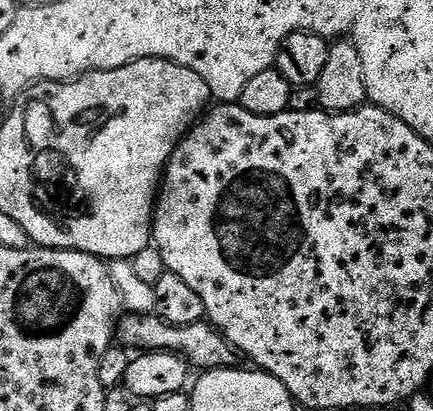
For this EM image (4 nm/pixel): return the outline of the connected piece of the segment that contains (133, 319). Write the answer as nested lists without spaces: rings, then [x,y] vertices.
[[[130,311],[117,322],[116,337],[126,347],[139,345],[137,348],[142,351],[175,353],[198,371],[233,369],[240,361],[239,354],[230,344],[229,339],[205,320],[192,323],[188,327],[180,327],[179,325],[169,325],[163,317],[157,315],[143,315],[138,311]]]

